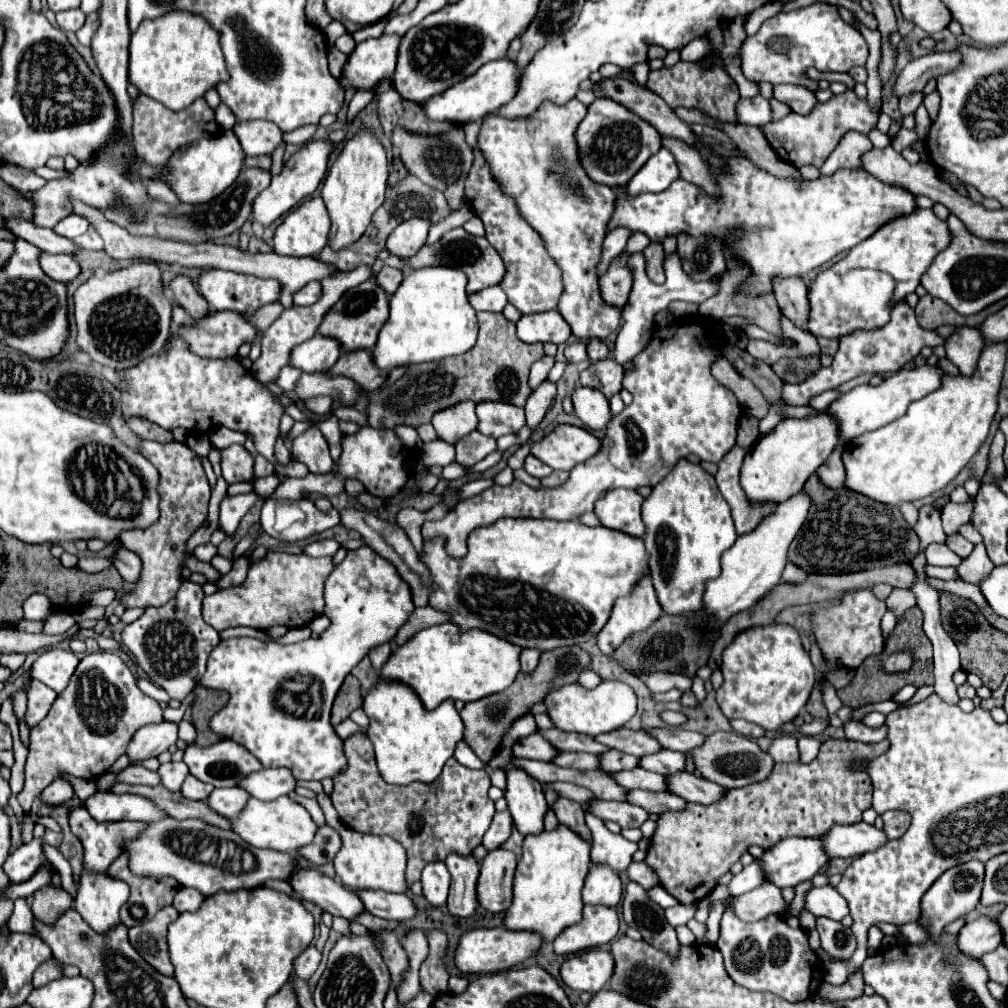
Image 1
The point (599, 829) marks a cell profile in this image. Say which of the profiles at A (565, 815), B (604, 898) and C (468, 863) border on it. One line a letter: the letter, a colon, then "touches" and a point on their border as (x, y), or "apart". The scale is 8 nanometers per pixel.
A: touches (588, 829)
B: touches (608, 867)
C: apart

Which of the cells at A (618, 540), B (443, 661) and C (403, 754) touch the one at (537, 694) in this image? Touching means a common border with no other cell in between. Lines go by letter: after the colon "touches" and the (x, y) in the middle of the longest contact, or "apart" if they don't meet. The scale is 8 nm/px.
A: touches (560, 646)
B: touches (494, 692)
C: touches (463, 724)

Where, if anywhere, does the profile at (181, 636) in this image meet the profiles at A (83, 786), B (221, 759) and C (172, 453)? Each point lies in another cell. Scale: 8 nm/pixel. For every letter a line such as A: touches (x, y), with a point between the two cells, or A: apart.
A: apart
B: apart
C: touches (168, 602)

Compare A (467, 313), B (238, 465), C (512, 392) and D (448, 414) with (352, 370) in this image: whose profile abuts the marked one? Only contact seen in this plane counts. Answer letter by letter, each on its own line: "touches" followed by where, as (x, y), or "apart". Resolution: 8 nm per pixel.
A: touches (376, 365)
B: apart
C: touches (375, 389)
D: apart

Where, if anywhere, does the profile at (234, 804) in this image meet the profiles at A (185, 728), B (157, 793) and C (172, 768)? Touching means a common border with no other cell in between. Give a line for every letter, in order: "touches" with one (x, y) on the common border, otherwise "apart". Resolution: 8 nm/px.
A: apart
B: touches (216, 811)
C: apart

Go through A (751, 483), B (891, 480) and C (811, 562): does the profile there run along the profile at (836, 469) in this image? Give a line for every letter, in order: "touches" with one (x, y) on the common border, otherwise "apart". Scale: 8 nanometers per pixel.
A: touches (826, 458)
B: touches (844, 465)
C: touches (825, 485)

